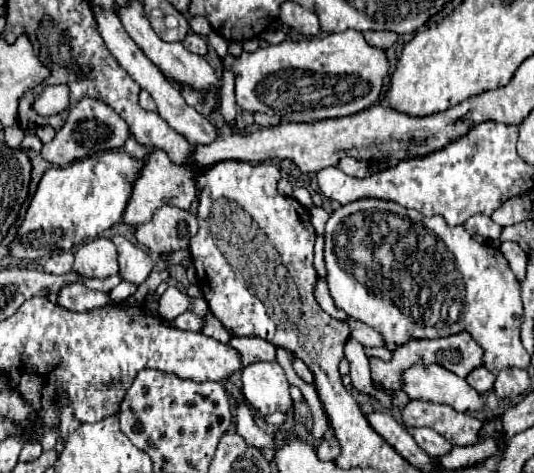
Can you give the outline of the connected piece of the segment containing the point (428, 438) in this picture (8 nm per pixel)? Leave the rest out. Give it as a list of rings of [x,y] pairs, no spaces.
[[[405,427],[405,431],[409,431],[409,435],[413,435],[413,439],[417,441],[417,445],[429,455],[429,457],[437,457],[437,455],[445,455],[451,451],[451,443],[441,437],[437,431],[429,429],[429,427]]]

